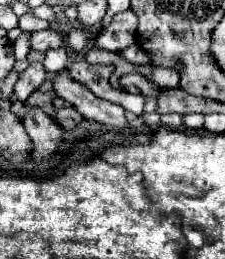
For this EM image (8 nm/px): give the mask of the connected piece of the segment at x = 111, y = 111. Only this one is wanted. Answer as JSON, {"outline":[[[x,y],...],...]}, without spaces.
{"outline":[[[63,69],[61,73],[55,75],[53,89],[55,89],[57,97],[63,97],[67,103],[71,103],[87,121],[93,121],[99,125],[109,125],[117,131],[129,127],[125,109],[121,105],[95,97],[83,83],[73,81],[69,77],[67,69]]]}

